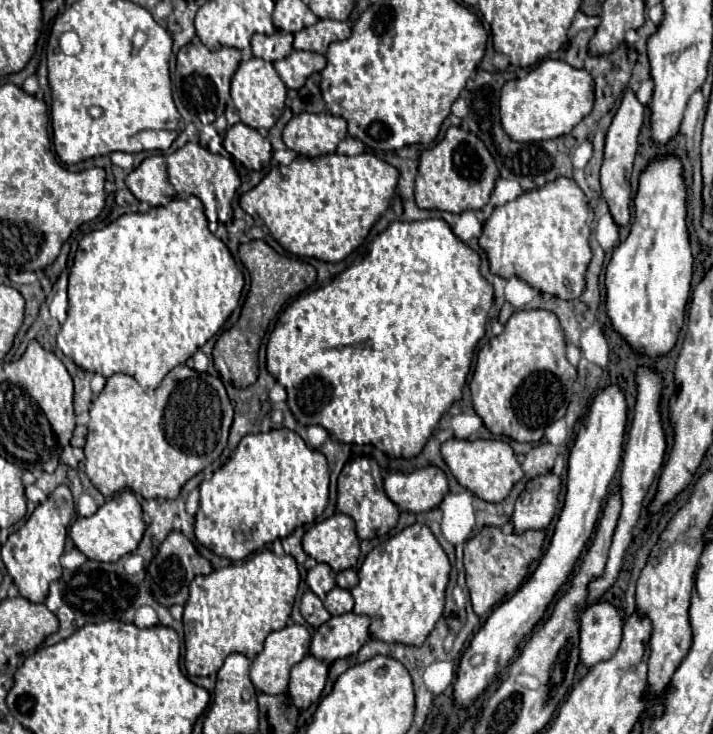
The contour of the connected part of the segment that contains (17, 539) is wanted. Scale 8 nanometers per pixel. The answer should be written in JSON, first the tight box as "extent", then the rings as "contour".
{"extent":[3,486,73,602],"contour":[[[59,486],[53,494],[49,494],[49,498],[39,504],[33,514],[29,516],[29,520],[15,530],[7,542],[3,544],[3,564],[9,572],[9,576],[13,578],[13,582],[19,588],[19,594],[31,602],[43,602],[47,592],[49,592],[49,584],[53,580],[61,578],[61,564],[59,558],[63,554],[65,548],[65,538],[67,538],[67,524],[71,520],[73,514],[73,498],[71,498],[71,490],[67,490],[67,486]]]}

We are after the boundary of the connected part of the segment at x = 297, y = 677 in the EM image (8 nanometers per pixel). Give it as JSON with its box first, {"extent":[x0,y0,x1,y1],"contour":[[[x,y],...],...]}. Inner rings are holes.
{"extent":[289,654,327,710],"contour":[[[311,654],[303,658],[303,662],[291,668],[289,694],[299,710],[309,708],[309,704],[317,702],[327,680],[327,664]]]}

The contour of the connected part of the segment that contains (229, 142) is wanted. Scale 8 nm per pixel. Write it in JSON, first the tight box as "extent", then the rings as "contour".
{"extent":[223,122,271,170],"contour":[[[239,122],[239,126],[235,124],[227,130],[223,146],[245,168],[261,170],[261,168],[269,166],[269,160],[271,160],[269,140],[263,138],[255,128],[243,126],[243,122]]]}

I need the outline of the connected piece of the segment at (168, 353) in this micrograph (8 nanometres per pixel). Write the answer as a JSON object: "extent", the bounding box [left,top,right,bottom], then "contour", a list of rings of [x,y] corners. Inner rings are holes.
{"extent":[57,196,243,390],"contour":[[[189,196],[189,200],[177,200],[173,198],[167,206],[155,206],[149,212],[135,212],[135,214],[123,214],[111,224],[107,224],[101,230],[93,230],[85,234],[79,240],[79,248],[73,260],[73,268],[69,272],[68,278],[68,300],[69,310],[67,310],[67,320],[61,326],[57,334],[57,348],[63,350],[67,358],[71,358],[79,368],[103,374],[105,378],[123,372],[133,376],[143,390],[155,390],[161,380],[171,372],[175,366],[185,364],[189,356],[193,356],[195,350],[199,350],[209,338],[213,338],[219,328],[225,324],[225,320],[231,316],[231,312],[237,308],[239,298],[243,290],[243,272],[239,270],[229,248],[207,228],[207,218],[203,214],[203,204],[197,196]]]}

